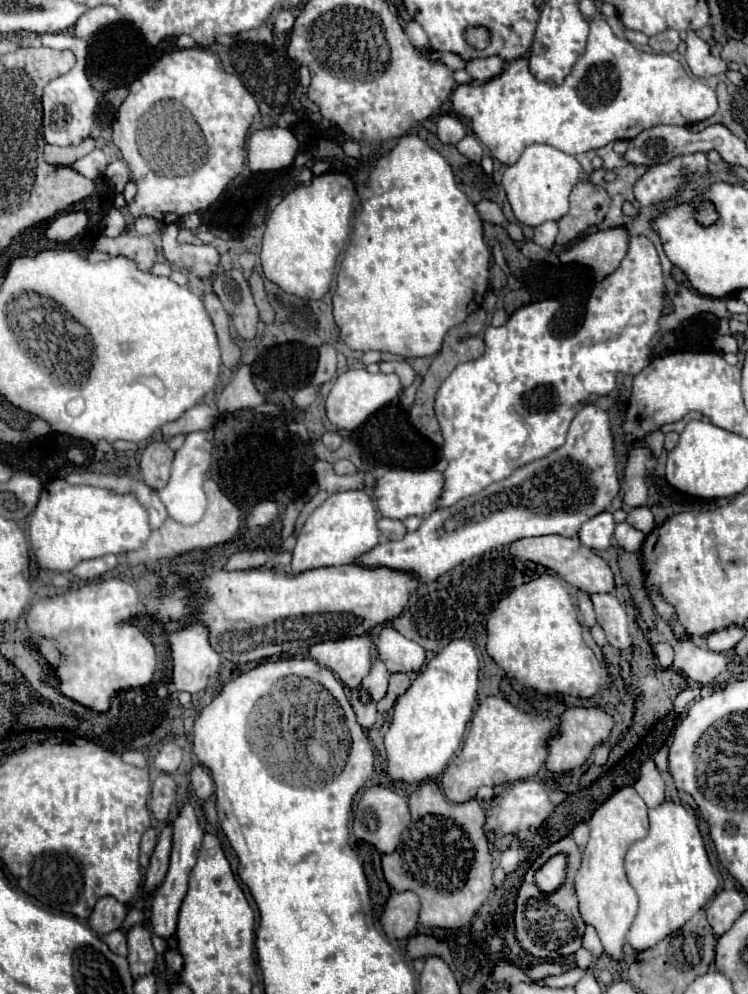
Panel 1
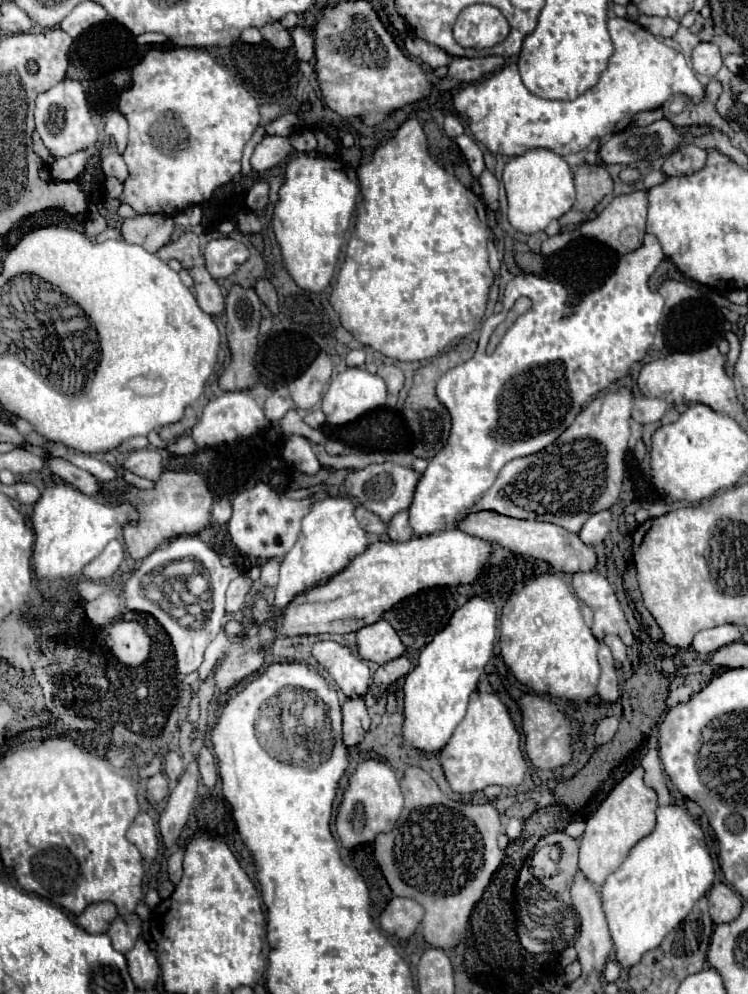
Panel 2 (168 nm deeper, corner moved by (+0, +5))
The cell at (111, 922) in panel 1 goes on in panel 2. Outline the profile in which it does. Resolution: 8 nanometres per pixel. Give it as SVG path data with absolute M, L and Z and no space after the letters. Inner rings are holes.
M101 901L101 903L91 903L77 917L77 923L89 933L105 933L117 915L119 913L117 913L117 907L113 903Z

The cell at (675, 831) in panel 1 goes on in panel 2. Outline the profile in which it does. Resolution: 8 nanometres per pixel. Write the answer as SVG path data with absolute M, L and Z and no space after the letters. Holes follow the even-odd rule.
M667 805L657 807L657 827L651 835L643 837L627 855L623 865L607 877L601 897L603 897L603 911L609 921L609 931L615 943L617 961L621 967L631 967L639 963L643 953L655 949L661 945L663 937L675 929L693 909L695 901L703 897L715 879L713 859L709 855L709 849L705 845L705 835L697 823L695 817L691 817L683 807L679 805Z

